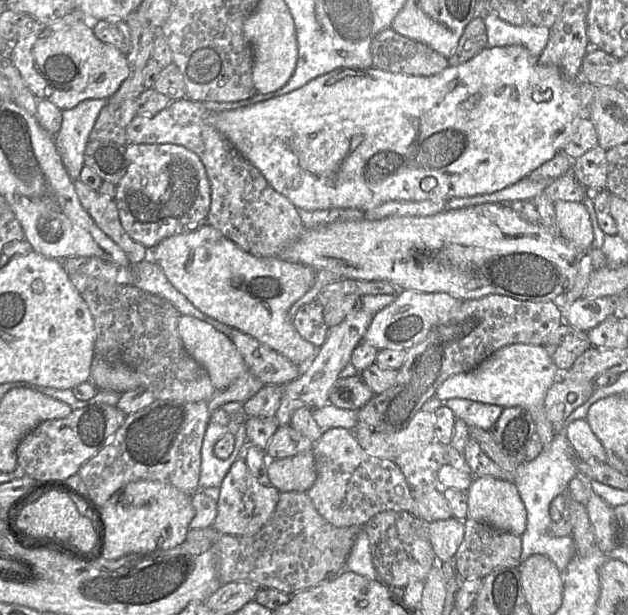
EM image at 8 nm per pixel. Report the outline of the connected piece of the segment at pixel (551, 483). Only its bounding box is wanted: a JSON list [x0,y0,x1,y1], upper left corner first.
[514,432,578,572]

